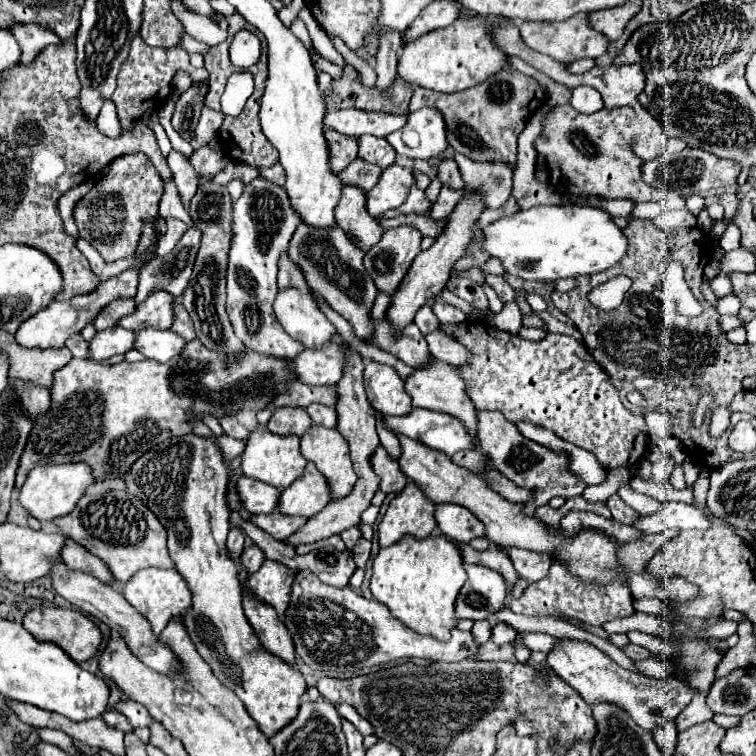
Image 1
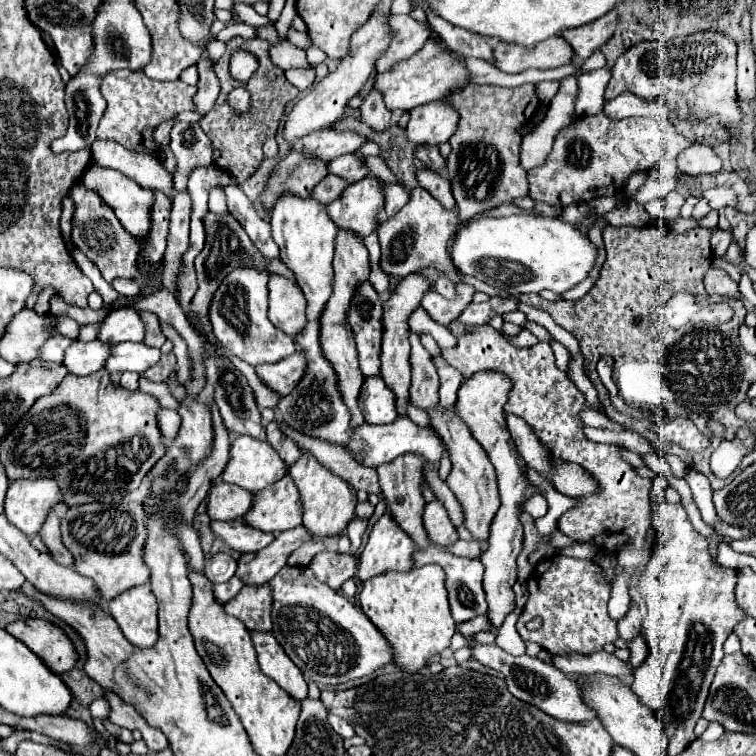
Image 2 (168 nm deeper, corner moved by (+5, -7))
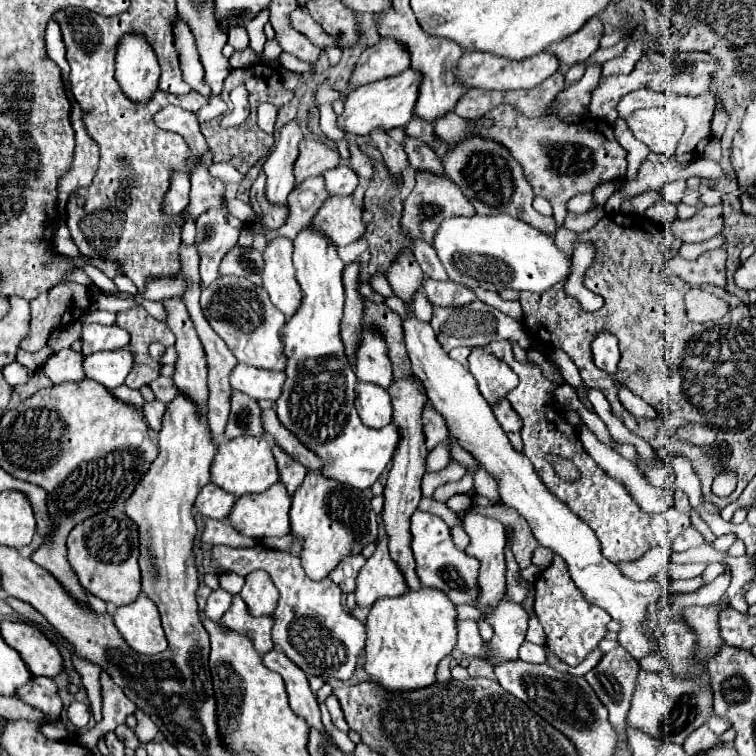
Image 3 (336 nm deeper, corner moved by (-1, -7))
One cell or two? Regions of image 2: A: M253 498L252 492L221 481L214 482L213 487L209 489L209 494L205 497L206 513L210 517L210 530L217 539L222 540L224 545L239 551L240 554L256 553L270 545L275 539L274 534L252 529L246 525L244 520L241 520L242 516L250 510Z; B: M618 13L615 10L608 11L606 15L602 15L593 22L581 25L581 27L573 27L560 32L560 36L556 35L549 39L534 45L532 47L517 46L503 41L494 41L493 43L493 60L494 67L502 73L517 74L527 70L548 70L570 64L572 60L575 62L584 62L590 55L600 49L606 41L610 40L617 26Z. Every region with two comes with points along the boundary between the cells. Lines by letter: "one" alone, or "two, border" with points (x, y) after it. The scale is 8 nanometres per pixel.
A: two, border (240, 519), (225, 520), (210, 520)
B: two, border (560, 35), (573, 51), (574, 59)

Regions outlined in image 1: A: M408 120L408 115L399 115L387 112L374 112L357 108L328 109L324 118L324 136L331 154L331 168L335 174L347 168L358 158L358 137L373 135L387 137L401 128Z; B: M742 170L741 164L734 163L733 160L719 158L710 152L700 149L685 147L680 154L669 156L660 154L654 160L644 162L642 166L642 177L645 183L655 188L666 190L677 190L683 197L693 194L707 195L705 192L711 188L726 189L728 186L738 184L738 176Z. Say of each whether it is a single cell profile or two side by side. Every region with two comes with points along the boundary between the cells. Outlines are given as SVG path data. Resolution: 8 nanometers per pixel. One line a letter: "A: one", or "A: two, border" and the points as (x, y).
A: two, border (325, 128), (330, 126), (344, 134), (357, 137)
B: one

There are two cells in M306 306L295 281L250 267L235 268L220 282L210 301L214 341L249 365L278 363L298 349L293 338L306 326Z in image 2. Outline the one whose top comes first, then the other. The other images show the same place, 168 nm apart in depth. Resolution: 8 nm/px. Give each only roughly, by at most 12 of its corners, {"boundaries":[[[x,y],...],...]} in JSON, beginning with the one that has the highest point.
{"boundaries":[[[235,268],[210,301],[214,341],[252,366],[298,349],[268,319],[268,273]],[[272,273],[268,319],[289,337],[306,326],[295,281]]]}

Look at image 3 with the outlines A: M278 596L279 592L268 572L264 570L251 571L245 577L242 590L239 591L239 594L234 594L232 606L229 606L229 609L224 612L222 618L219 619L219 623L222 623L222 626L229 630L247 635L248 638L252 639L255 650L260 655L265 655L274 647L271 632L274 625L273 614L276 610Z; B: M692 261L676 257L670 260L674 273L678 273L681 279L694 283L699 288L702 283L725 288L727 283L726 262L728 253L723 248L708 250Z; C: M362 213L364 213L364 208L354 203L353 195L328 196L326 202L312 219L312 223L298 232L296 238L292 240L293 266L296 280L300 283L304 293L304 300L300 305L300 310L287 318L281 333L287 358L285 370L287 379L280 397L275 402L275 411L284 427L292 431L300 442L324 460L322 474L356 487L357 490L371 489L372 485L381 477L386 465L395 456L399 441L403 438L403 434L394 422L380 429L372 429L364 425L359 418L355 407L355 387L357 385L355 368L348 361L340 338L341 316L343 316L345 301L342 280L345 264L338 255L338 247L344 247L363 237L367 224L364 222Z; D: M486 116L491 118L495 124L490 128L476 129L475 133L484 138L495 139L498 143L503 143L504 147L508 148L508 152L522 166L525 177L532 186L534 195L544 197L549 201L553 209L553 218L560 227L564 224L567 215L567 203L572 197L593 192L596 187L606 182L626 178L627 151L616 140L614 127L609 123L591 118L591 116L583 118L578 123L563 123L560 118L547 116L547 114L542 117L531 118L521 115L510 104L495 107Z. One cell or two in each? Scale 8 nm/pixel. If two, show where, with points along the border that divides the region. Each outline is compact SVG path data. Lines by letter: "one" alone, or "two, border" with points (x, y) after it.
A: two, border (239, 593), (239, 596), (252, 614), (256, 616), (269, 614), (272, 616)
B: one
C: two, border (310, 224), (317, 227), (337, 247)
D: one

